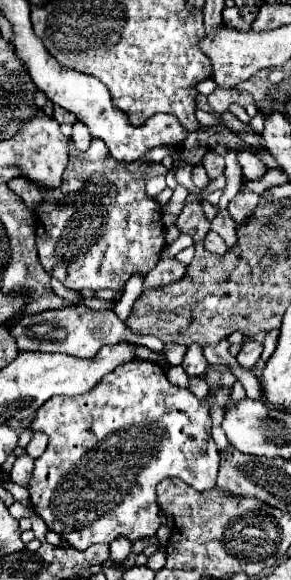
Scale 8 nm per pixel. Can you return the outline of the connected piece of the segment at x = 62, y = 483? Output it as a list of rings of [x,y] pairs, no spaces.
[[[135,359],[131,363],[119,365],[119,369],[111,371],[107,377],[103,377],[103,381],[99,381],[99,385],[95,385],[95,389],[91,389],[91,393],[83,393],[79,397],[51,397],[51,401],[47,401],[47,405],[41,405],[35,413],[35,417],[31,419],[29,427],[31,431],[41,431],[49,437],[49,445],[47,451],[35,461],[35,469],[29,481],[29,499],[31,499],[31,507],[35,513],[41,515],[41,519],[45,521],[45,525],[55,531],[61,539],[65,539],[73,549],[87,549],[95,543],[105,543],[109,545],[113,539],[117,537],[125,537],[129,541],[139,541],[145,537],[153,537],[161,525],[161,509],[157,505],[157,493],[155,487],[159,481],[169,479],[169,477],[177,477],[181,481],[187,481],[191,487],[195,487],[197,491],[207,491],[215,487],[215,479],[217,479],[217,469],[219,469],[219,449],[215,447],[215,441],[211,437],[211,417],[209,417],[209,409],[211,403],[219,403],[225,407],[225,403],[229,401],[231,393],[225,389],[217,389],[211,391],[211,397],[207,397],[205,401],[199,401],[193,393],[187,393],[187,389],[181,389],[177,385],[171,385],[163,373],[163,369],[153,363],[153,361],[141,361]]]

